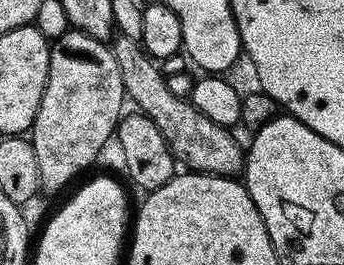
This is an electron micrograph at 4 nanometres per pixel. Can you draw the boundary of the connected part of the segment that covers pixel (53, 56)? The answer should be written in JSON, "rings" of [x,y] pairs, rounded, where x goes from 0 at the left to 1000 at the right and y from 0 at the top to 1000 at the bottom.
{"rings":[[[215,109],[157,151],[145,192],[134,328],[84,494],[87,532],[102,555],[102,600],[110,604],[119,713],[128,725],[160,728],[177,717],[285,592],[311,532],[326,528],[363,419],[358,396],[366,389],[352,264],[326,181],[308,158]]]}

